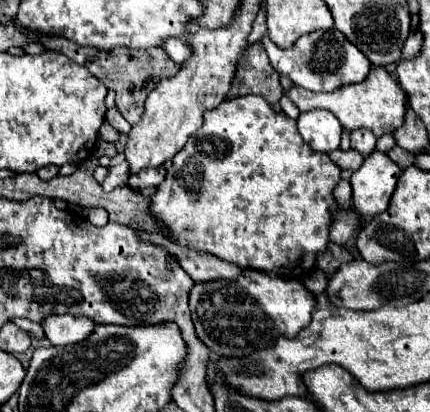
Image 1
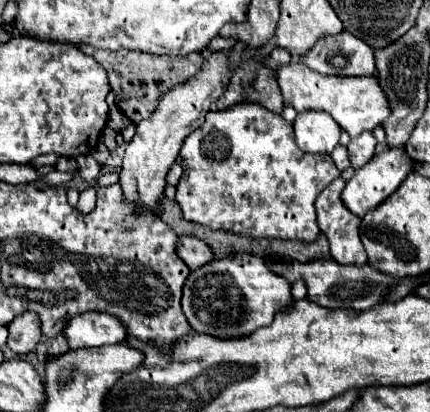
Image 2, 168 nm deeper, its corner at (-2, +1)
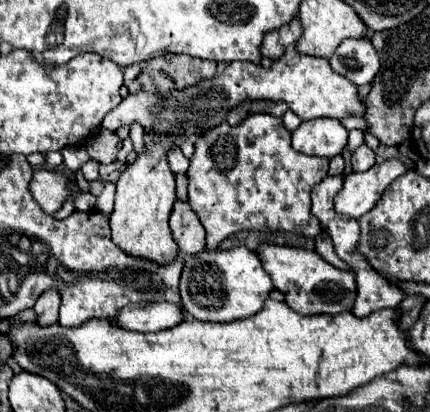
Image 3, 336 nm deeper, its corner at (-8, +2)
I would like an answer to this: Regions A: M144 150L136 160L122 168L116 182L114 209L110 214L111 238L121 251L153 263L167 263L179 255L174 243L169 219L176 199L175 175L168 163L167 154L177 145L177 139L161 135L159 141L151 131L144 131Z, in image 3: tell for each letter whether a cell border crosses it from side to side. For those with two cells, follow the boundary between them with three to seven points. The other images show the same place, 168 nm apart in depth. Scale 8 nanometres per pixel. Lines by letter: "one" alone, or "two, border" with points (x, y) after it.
A: one

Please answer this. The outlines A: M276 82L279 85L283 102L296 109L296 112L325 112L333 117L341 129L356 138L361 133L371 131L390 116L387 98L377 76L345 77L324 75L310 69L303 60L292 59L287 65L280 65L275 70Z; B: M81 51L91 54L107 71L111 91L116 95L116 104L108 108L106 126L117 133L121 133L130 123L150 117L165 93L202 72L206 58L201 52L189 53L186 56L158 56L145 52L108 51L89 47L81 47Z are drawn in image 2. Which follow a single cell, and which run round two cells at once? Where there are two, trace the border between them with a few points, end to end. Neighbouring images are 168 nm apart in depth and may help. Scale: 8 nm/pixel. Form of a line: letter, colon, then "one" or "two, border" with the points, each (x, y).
A: one
B: two, border (114, 104), (123, 113), (132, 122)

